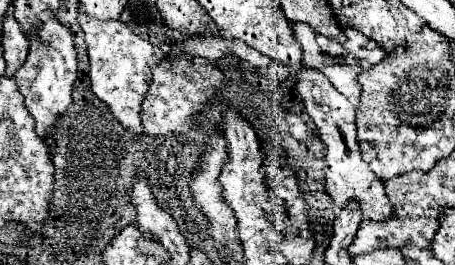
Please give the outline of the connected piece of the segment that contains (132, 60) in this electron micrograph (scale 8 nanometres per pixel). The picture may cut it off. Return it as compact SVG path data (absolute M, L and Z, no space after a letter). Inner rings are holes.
M78 16L78 24L86 34L88 58L90 58L90 80L92 92L108 104L110 114L132 134L142 134L140 124L140 104L152 84L152 70L158 66L158 60L166 56L166 48L142 40L120 20L90 20L90 16Z

